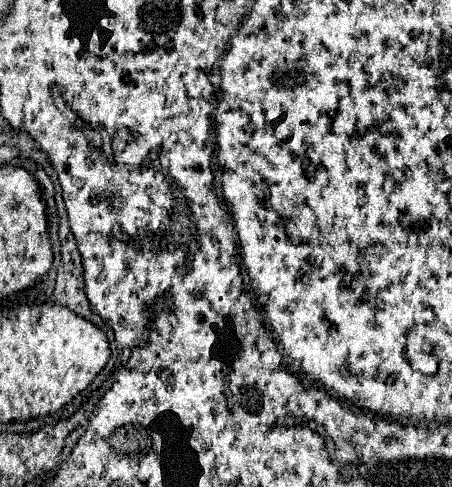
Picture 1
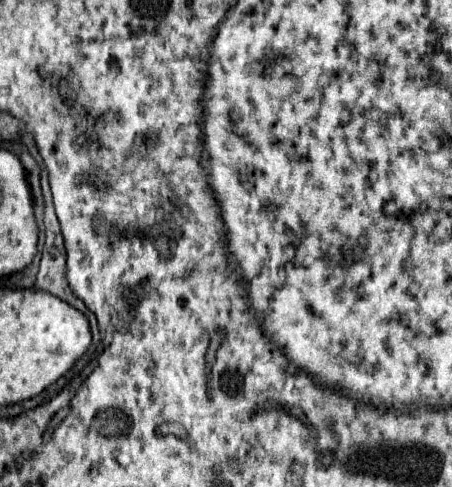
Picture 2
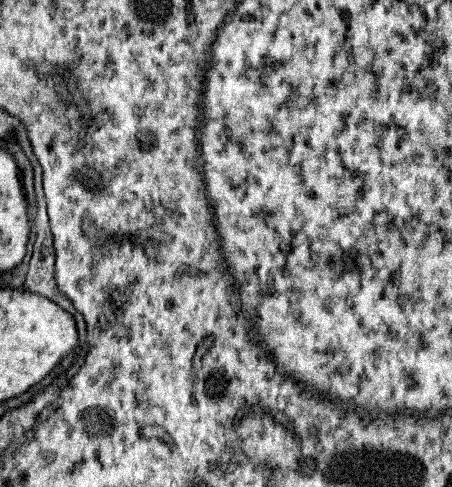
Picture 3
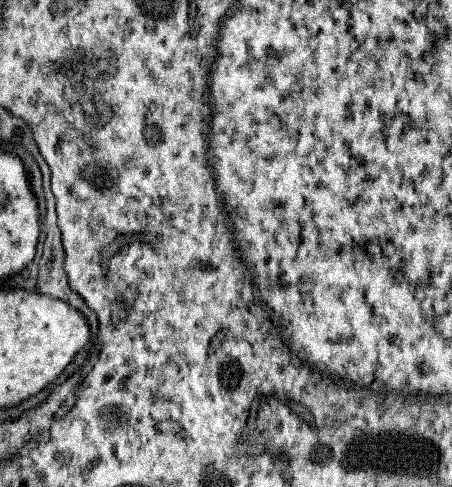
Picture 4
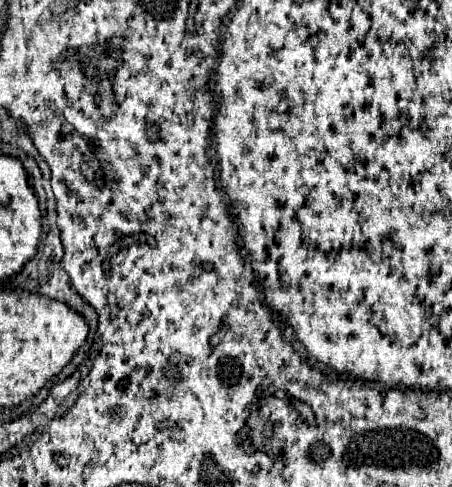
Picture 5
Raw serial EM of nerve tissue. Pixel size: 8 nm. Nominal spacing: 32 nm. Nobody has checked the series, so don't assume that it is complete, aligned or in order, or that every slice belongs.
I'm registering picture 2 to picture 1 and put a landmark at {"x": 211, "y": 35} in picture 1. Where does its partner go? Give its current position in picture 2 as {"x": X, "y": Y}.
{"x": 198, "y": 22}

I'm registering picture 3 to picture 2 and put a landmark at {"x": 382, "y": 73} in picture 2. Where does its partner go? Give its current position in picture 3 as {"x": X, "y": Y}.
{"x": 378, "y": 85}

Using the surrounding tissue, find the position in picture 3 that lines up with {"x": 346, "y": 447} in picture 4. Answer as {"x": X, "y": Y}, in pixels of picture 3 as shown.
{"x": 329, "y": 457}

